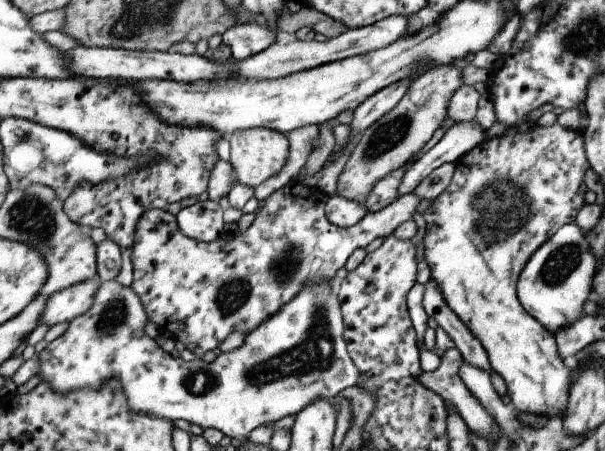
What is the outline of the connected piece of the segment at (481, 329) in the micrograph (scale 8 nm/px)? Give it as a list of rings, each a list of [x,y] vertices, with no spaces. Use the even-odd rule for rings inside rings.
[[[554,123],[548,127],[534,124],[522,133],[502,133],[499,137],[486,138],[480,144],[466,151],[455,162],[454,174],[450,184],[436,197],[430,201],[430,206],[421,214],[425,222],[422,248],[423,259],[429,268],[430,280],[437,284],[444,302],[448,308],[460,319],[460,322],[472,333],[472,336],[482,345],[486,351],[491,370],[494,370],[506,385],[505,394],[508,395],[515,410],[529,415],[546,415],[551,424],[559,424],[563,418],[563,410],[567,406],[567,396],[570,388],[569,376],[571,373],[569,362],[563,362],[557,353],[557,346],[553,334],[548,332],[537,320],[530,316],[517,299],[515,286],[522,267],[528,262],[529,256],[548,240],[561,226],[575,222],[577,212],[582,208],[584,193],[587,191],[584,185],[584,172],[588,170],[589,164],[585,157],[583,147],[583,136],[577,129],[562,127]]]

